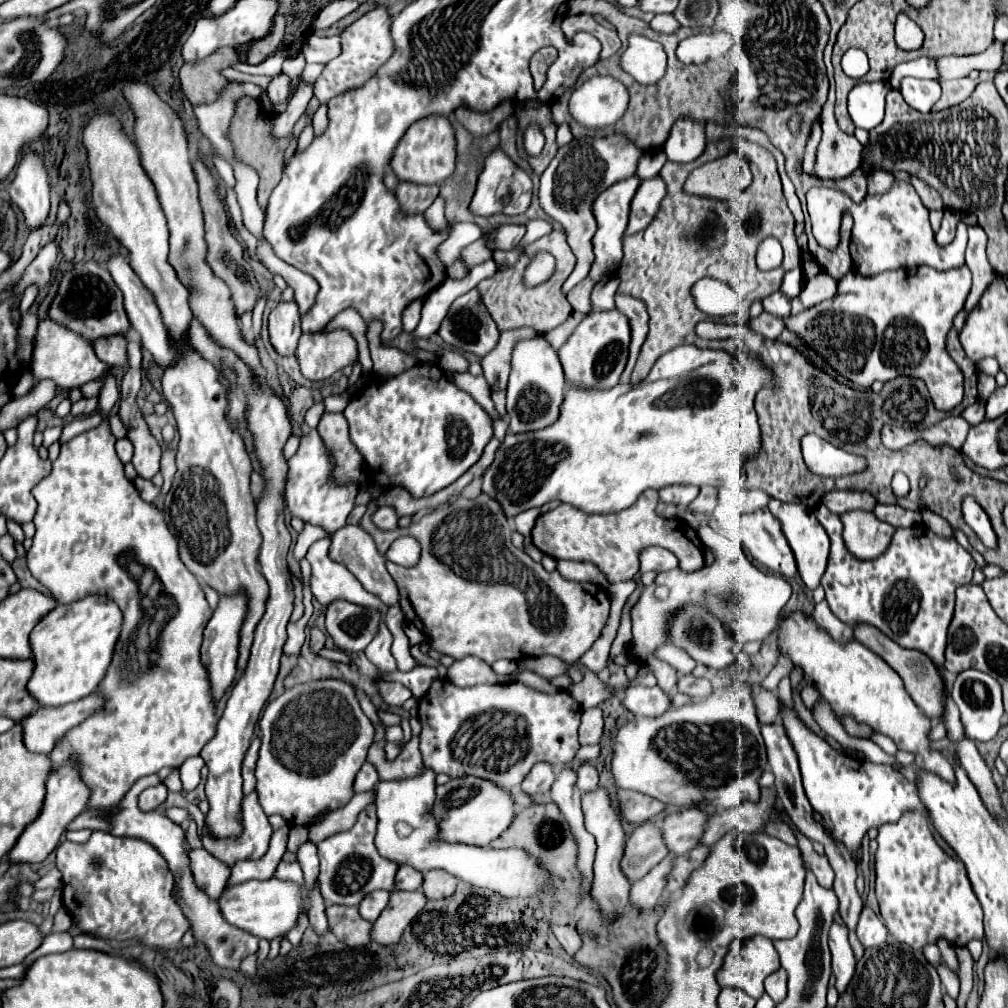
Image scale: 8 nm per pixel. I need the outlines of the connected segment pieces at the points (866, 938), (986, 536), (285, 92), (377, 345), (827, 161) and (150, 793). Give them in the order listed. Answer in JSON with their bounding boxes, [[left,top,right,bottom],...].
[[857,908,887,948],[963,496,997,548],[267,74,291,104],[367,320,417,376],[815,102,863,180],[139,782,167,810]]

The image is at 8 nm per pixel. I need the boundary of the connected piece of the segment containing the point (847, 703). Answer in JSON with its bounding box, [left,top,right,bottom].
[779,612,955,784]

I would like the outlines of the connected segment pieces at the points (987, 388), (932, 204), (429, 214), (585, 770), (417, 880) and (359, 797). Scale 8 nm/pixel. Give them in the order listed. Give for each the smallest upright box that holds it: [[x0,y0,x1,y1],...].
[[979,374,997,400],[911,176,945,210],[425,196,447,232],[577,762,599,792],[397,866,423,890],[309,792,373,844]]

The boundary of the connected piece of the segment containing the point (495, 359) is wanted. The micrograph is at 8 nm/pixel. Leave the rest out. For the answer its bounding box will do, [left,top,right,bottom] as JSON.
[483,328,535,416]

